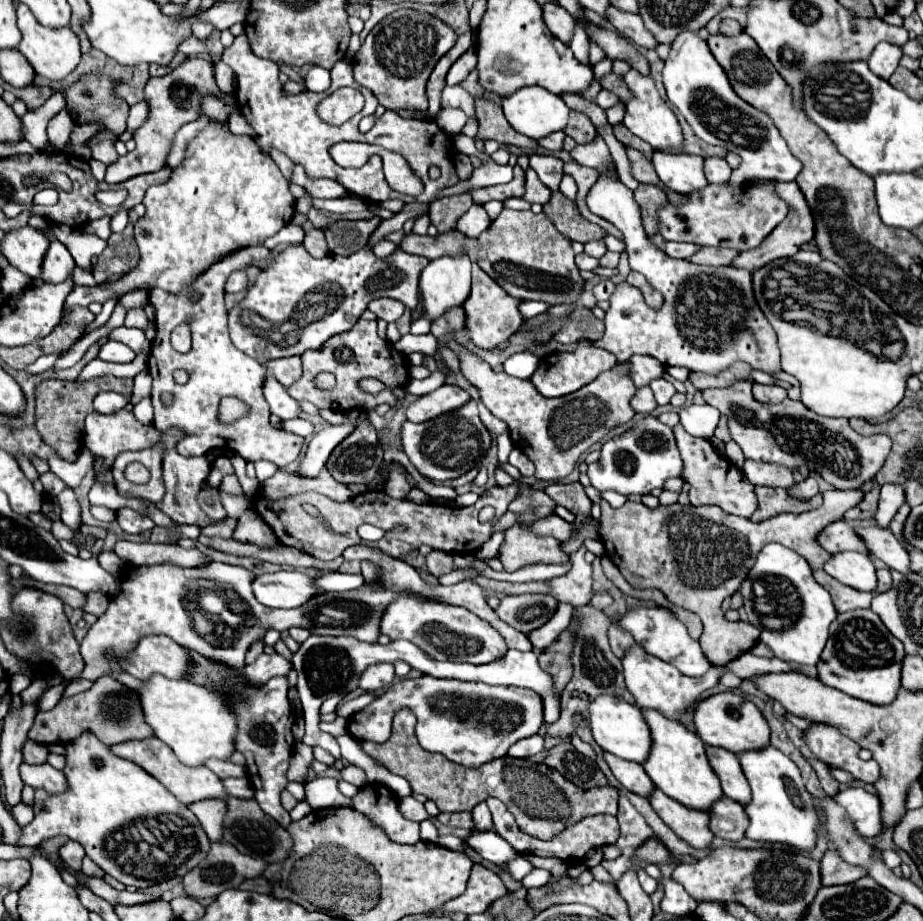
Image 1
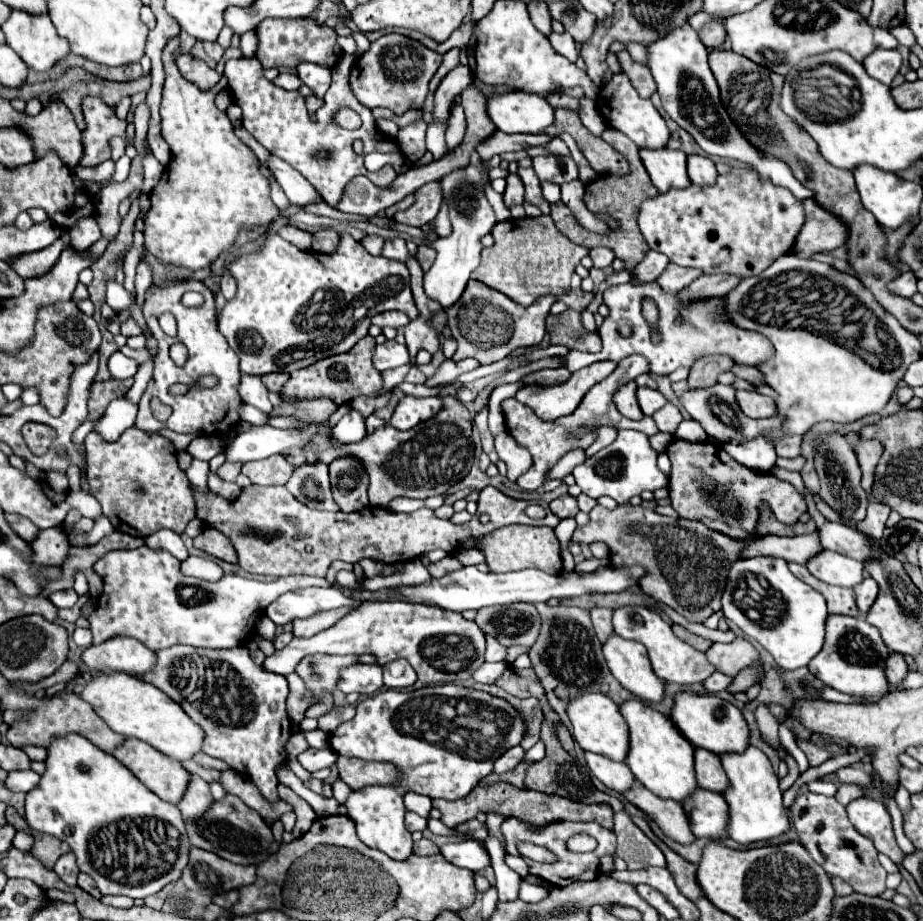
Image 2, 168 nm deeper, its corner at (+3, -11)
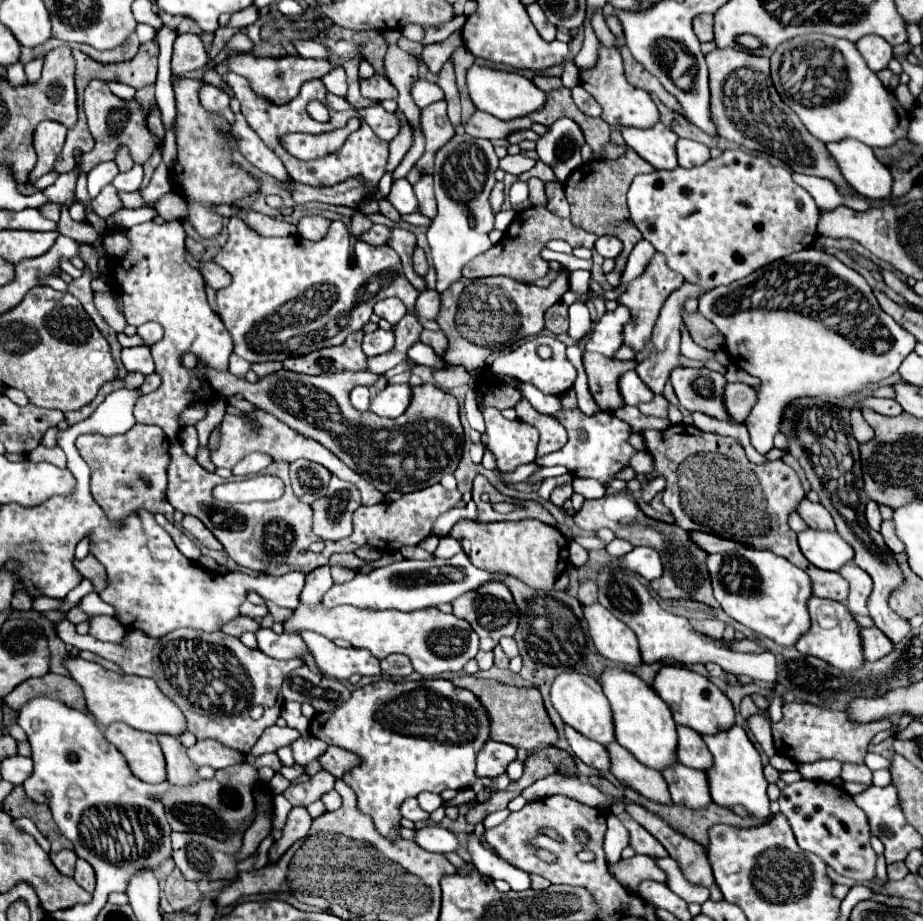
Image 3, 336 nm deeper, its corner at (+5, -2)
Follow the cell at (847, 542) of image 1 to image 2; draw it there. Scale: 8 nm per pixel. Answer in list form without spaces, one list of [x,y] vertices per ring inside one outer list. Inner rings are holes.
[[[819,531],[811,535],[799,535],[799,537],[775,537],[767,535],[759,539],[757,543],[751,543],[743,557],[783,557],[785,561],[795,561],[801,565],[807,565],[809,559],[819,555],[823,551],[819,541]]]

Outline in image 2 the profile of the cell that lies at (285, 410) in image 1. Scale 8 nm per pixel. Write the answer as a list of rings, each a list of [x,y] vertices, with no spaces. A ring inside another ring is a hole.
[[[243,375],[243,381],[241,381],[241,397],[245,403],[261,409],[265,415],[269,415],[273,411],[273,405],[269,401],[269,391],[267,387],[263,385],[261,377],[251,377],[251,375]]]

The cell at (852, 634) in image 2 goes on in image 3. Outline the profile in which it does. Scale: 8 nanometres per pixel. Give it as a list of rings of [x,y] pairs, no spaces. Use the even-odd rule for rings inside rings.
[[[811,596],[807,600],[807,610],[811,616],[811,628],[795,642],[795,648],[801,654],[817,656],[817,658],[833,664],[835,668],[841,668],[841,670],[861,668],[865,658],[863,658],[861,640],[859,640],[859,624],[853,620],[849,610],[841,602],[823,600],[823,598],[815,598],[815,596]]]

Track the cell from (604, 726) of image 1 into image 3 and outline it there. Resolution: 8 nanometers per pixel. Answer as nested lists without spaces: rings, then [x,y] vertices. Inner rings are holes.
[[[563,672],[555,676],[551,684],[551,704],[559,712],[563,722],[573,726],[583,736],[593,738],[603,746],[613,742],[613,720],[609,714],[609,702],[601,692],[601,684],[593,676],[579,674],[579,672]]]

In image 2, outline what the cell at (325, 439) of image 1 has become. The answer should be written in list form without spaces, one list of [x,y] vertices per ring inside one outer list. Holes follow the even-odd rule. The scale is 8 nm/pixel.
[[[351,411],[345,415],[329,433],[331,445],[349,445],[349,443],[359,443],[365,437],[365,421],[357,411]]]

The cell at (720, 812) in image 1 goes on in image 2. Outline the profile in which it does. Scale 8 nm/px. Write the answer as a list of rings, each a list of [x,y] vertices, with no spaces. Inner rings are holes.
[[[701,789],[683,807],[689,815],[691,829],[693,829],[695,837],[699,837],[699,839],[707,837],[713,841],[727,837],[729,813],[727,813],[727,801],[723,799],[723,795]]]

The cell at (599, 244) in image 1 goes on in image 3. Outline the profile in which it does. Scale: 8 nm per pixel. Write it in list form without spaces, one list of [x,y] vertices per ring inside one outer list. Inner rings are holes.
[[[601,236],[601,238],[597,238],[595,248],[597,248],[597,252],[599,252],[603,258],[613,258],[613,260],[615,260],[615,258],[621,254],[623,244],[621,244],[621,240],[617,240],[615,236]]]

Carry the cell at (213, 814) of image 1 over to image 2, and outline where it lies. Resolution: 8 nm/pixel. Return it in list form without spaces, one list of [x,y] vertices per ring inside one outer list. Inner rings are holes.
[[[193,775],[189,791],[185,793],[183,801],[179,801],[179,811],[185,821],[197,821],[203,817],[213,805],[213,795],[209,789],[209,783],[205,783],[201,777]]]

